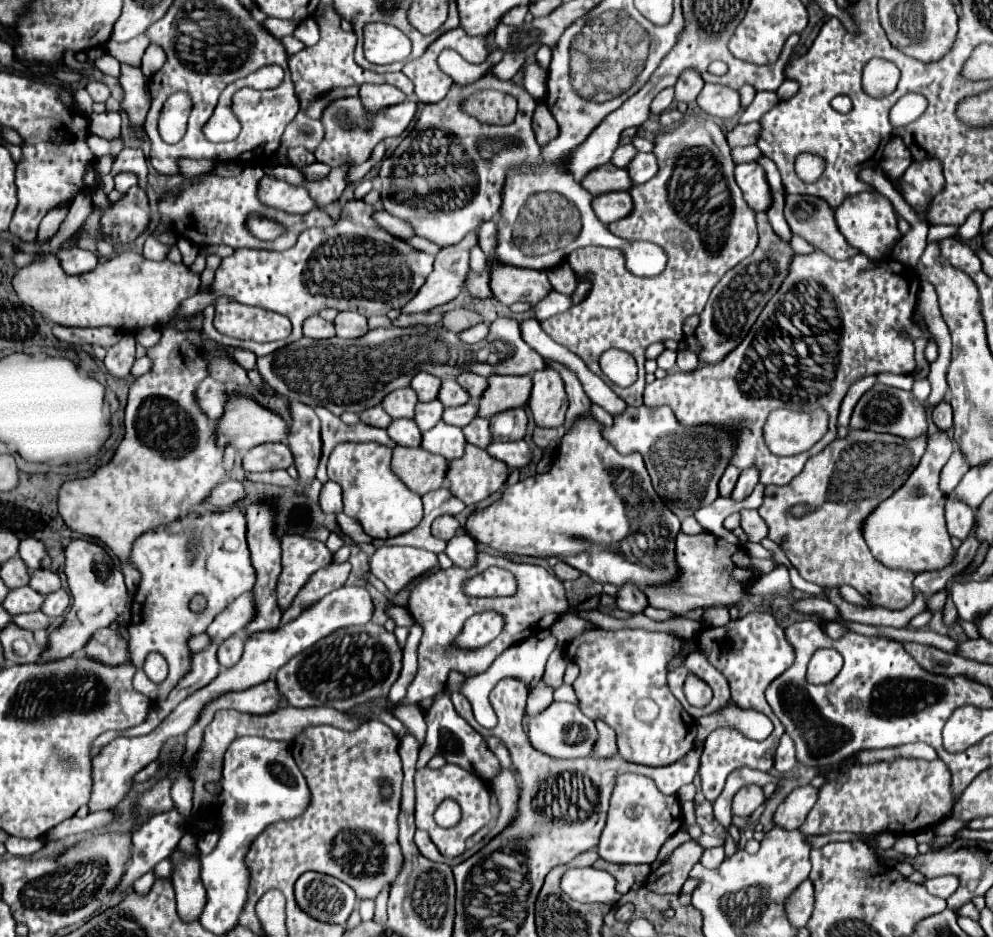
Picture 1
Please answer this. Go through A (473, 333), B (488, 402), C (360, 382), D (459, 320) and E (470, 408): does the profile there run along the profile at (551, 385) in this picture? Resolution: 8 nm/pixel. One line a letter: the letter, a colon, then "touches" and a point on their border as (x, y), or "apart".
A: apart
B: touches (530, 389)
C: touches (538, 370)
D: apart
E: apart

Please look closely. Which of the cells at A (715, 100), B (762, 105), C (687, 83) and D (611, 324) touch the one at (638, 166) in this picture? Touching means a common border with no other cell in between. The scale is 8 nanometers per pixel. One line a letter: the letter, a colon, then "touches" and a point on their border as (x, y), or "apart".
A: apart
B: apart
C: apart
D: touches (654, 175)

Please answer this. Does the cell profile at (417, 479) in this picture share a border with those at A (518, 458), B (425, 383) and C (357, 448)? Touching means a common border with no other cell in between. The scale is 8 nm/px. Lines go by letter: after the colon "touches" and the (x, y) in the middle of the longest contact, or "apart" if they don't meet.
A: apart
B: apart
C: touches (401, 479)

